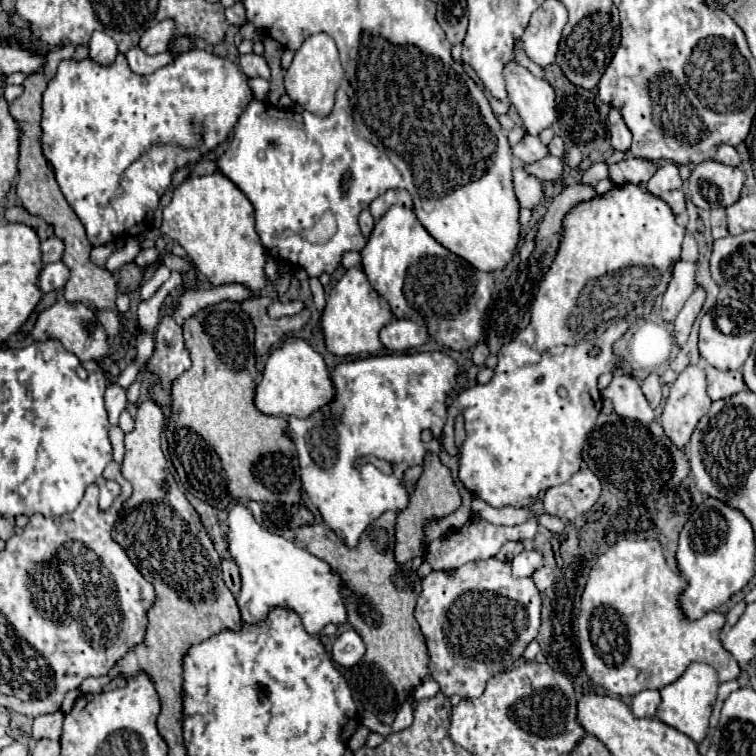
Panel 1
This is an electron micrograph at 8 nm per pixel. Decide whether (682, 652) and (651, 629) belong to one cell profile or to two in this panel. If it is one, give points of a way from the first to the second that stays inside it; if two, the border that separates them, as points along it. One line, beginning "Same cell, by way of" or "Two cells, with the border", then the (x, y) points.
Same cell, by way of (647, 639)

